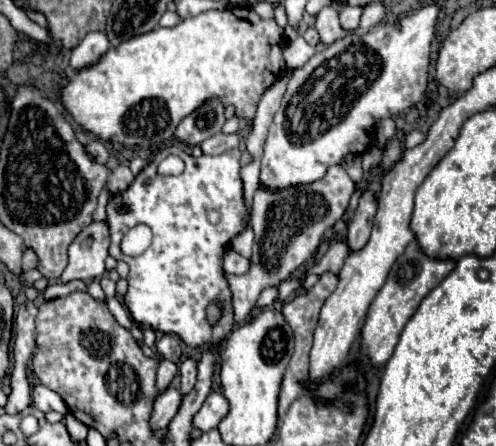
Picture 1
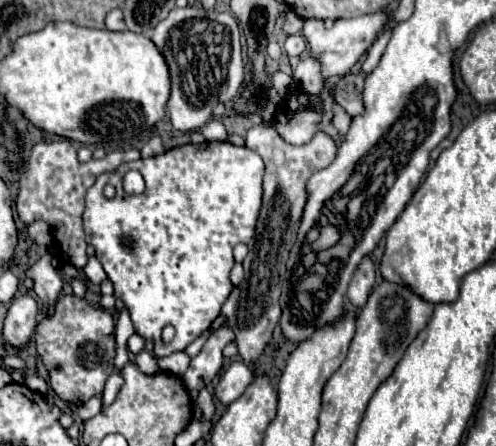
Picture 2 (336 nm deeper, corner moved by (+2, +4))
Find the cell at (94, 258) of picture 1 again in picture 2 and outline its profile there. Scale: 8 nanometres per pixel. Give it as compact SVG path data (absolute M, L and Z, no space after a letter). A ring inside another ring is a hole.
M92 256L92 258L88 260L88 264L86 264L86 268L84 268L82 272L84 272L86 280L88 280L90 284L94 284L94 286L100 286L100 282L106 280L106 272L104 272L102 264L96 260L96 256Z

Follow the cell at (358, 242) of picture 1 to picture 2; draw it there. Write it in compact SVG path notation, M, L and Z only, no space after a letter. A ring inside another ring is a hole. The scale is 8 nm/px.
M366 256L362 260L362 264L358 266L352 282L350 282L350 288L348 288L348 300L352 306L356 308L362 308L368 300L368 294L374 286L374 280L376 280L376 270L374 270L374 264L372 260Z

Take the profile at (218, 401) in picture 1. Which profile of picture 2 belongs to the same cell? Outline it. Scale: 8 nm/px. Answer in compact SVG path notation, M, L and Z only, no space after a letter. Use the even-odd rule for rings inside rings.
M232 362L218 380L214 394L222 404L230 404L242 396L246 386L254 380L254 372L244 362Z

